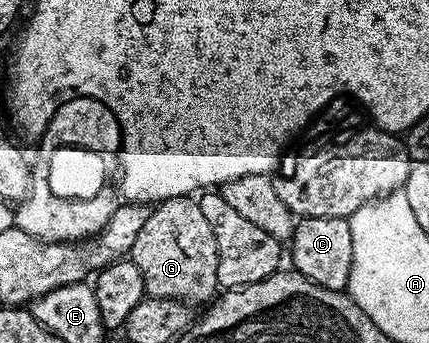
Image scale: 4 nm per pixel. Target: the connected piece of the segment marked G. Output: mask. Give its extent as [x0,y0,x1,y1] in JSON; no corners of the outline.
[131,196,219,306]

